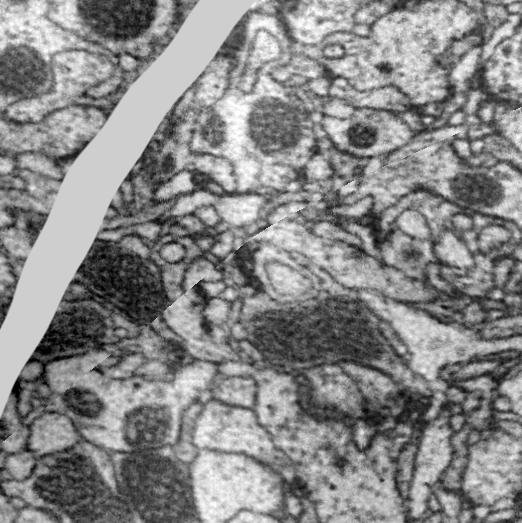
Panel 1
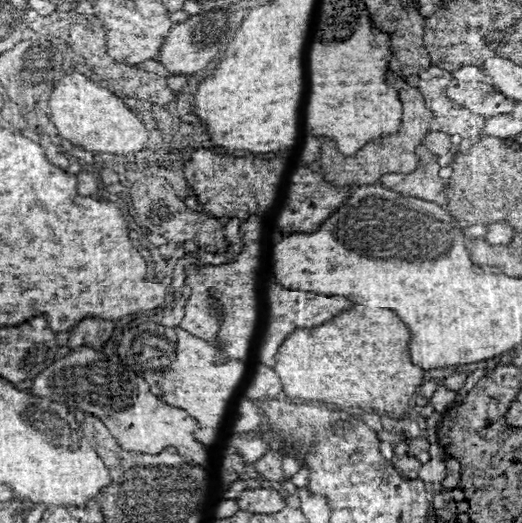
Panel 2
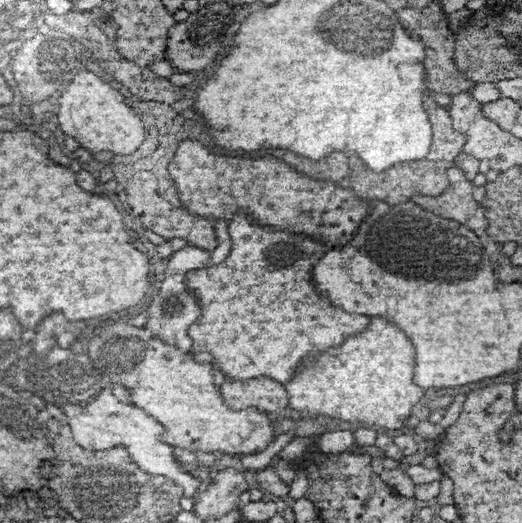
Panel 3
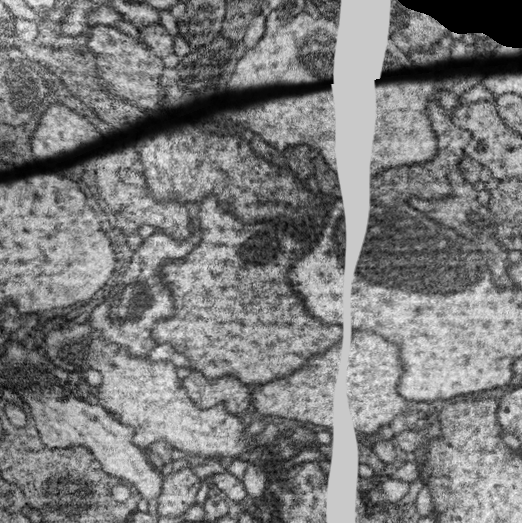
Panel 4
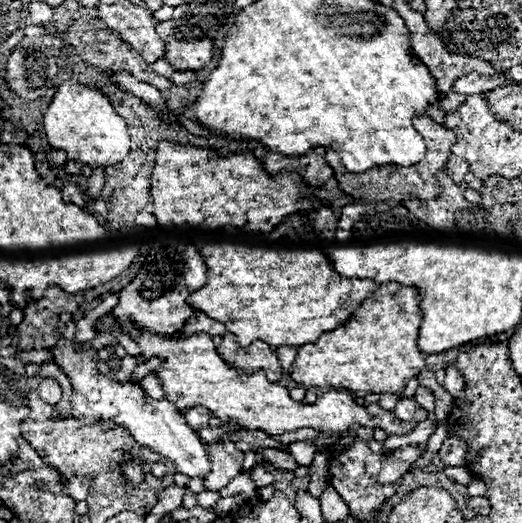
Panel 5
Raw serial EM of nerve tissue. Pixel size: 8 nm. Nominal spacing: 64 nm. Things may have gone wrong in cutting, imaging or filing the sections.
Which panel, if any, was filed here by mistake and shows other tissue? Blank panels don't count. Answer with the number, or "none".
1

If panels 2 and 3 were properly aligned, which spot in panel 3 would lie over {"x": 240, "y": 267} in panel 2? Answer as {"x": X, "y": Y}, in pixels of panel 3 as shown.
{"x": 227, "y": 269}

